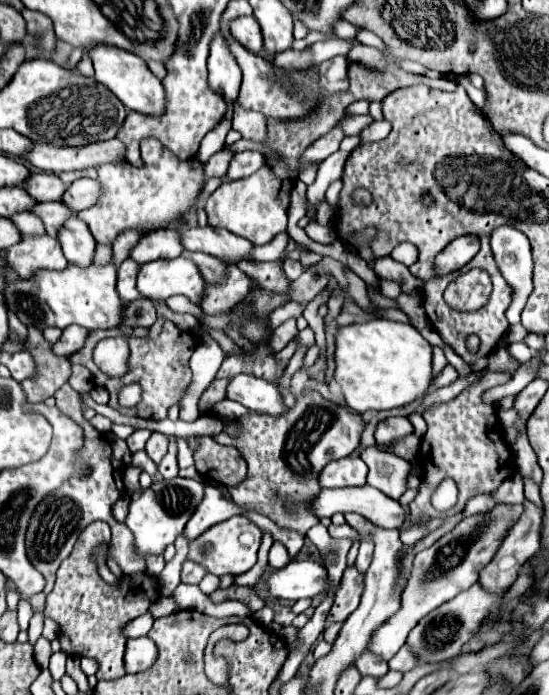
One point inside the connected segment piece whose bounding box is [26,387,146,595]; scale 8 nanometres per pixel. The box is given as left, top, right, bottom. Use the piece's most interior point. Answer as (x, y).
(52, 531)

